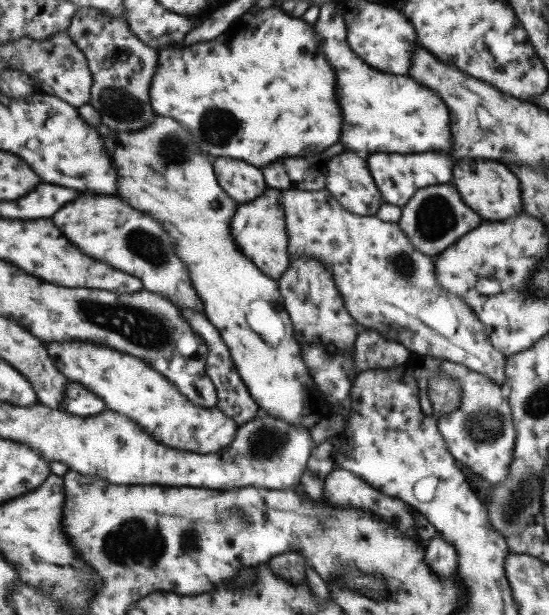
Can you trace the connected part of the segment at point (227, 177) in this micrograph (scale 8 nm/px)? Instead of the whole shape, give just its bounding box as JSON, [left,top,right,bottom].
[215,158,268,204]

